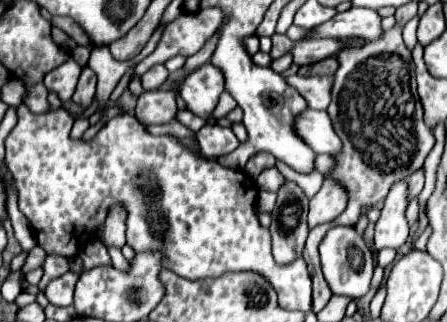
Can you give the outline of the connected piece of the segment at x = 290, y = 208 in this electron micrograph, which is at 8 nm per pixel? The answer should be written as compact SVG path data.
M290 180L278 190L278 200L272 210L272 252L280 264L288 264L302 256L308 236L308 196Z

